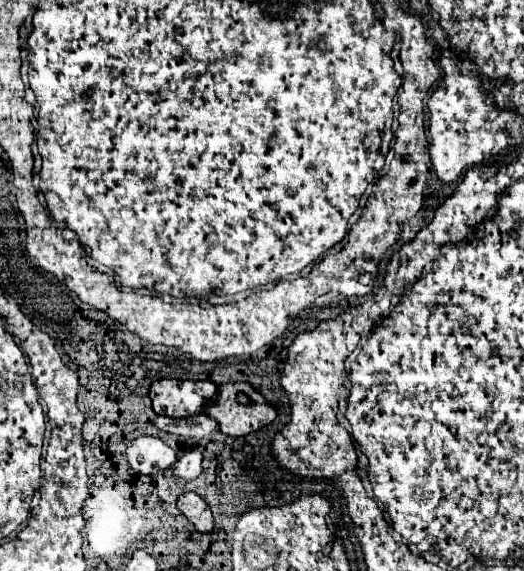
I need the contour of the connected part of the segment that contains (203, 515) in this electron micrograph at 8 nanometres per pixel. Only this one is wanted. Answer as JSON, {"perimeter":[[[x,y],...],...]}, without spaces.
{"perimeter":[[[183,493],[177,499],[177,509],[195,525],[197,531],[211,531],[213,529],[213,517],[203,497],[197,493]]]}

